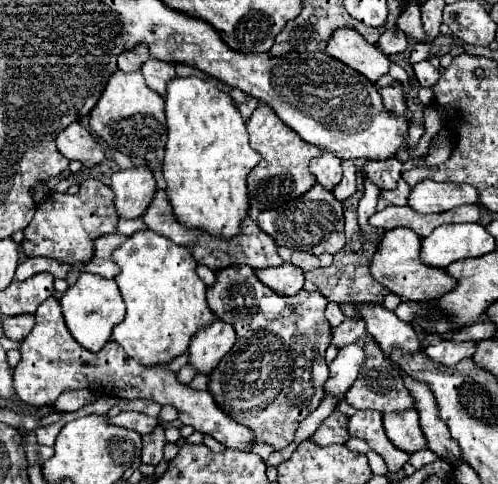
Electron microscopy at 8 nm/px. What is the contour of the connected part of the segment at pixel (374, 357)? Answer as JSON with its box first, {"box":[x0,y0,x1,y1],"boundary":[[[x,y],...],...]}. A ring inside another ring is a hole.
{"box":[345,334,413,412],"boundary":[[[367,334],[361,336],[363,342],[367,342],[367,360],[357,376],[357,380],[353,382],[353,386],[349,388],[349,392],[345,394],[347,404],[351,404],[357,410],[367,410],[367,408],[375,408],[379,412],[401,412],[407,408],[413,408],[413,398],[409,396],[407,388],[403,386],[401,376],[397,374],[397,370],[393,368],[393,364],[385,358],[385,354],[381,352],[381,348],[377,346],[377,342]]]}

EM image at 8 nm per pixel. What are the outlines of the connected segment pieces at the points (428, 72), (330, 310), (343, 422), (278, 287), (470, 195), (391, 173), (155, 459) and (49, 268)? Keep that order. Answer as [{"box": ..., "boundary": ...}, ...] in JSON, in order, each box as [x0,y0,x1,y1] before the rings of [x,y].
[{"box":[413,60,441,88],"boundary":[[[429,60],[417,62],[417,64],[413,66],[413,70],[415,70],[415,76],[417,76],[419,84],[421,84],[421,86],[429,86],[429,88],[431,88],[431,86],[439,80],[439,76],[441,76],[441,72],[439,72]]]},{"box":[325,302,345,326],"boundary":[[[329,302],[329,304],[327,304],[325,316],[327,316],[327,320],[329,320],[331,326],[339,326],[339,324],[343,322],[343,318],[345,318],[345,314],[341,312],[341,306],[339,306],[337,302]]]},{"box":[311,412,349,446],"boundary":[[[333,412],[329,418],[325,418],[321,422],[321,426],[317,428],[317,432],[311,436],[311,440],[317,446],[329,446],[329,444],[345,444],[349,440],[347,434],[347,416],[343,416],[341,412]]]},{"box":[255,264,303,296],"boundary":[[[293,264],[257,270],[255,274],[265,286],[283,296],[295,296],[303,288],[303,272]]]},{"box":[409,180,479,214],"boundary":[[[423,180],[411,188],[409,206],[421,214],[445,212],[463,204],[479,204],[477,190],[469,184]]]},{"box":[363,158,401,190],"boundary":[[[389,158],[389,160],[369,160],[363,166],[363,174],[369,176],[369,180],[373,180],[373,184],[377,184],[381,190],[393,190],[397,188],[397,180],[401,178],[401,162],[397,158]]]},{"box":[141,426,165,464],"boundary":[[[157,426],[151,434],[143,436],[143,454],[141,460],[145,464],[159,464],[163,460],[163,446],[165,446],[163,426]]]},{"box":[15,258,75,280],"boundary":[[[27,258],[25,262],[19,264],[15,278],[17,280],[27,280],[29,276],[39,274],[39,272],[49,272],[55,278],[65,278],[73,270],[75,270],[73,264],[61,264],[61,262],[53,260],[53,258]]]}]

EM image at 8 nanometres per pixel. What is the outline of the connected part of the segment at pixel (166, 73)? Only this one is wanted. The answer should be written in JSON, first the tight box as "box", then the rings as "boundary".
{"box":[141,58,175,96],"boundary":[[[151,58],[141,66],[141,72],[143,78],[147,80],[147,86],[153,88],[155,92],[161,92],[161,96],[165,96],[165,84],[175,76],[175,64]]]}

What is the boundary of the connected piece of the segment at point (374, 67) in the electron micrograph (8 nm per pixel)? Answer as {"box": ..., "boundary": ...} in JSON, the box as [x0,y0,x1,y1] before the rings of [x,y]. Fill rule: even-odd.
{"box":[325,28,391,84],"boundary":[[[351,28],[337,30],[327,42],[325,52],[329,56],[335,56],[349,68],[357,70],[373,84],[377,84],[377,80],[385,76],[391,66],[391,60],[377,46],[369,44],[365,38],[361,38],[361,34]]]}

